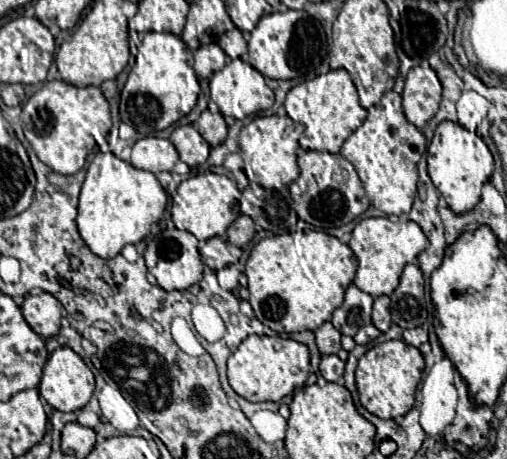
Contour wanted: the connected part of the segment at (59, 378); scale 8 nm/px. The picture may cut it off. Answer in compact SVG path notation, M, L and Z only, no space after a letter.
M58 347L44 365L44 375L40 381L40 397L44 397L58 411L82 409L94 393L94 375L82 357L70 347Z

